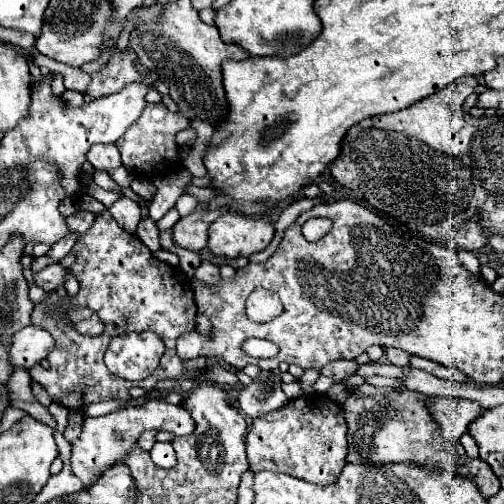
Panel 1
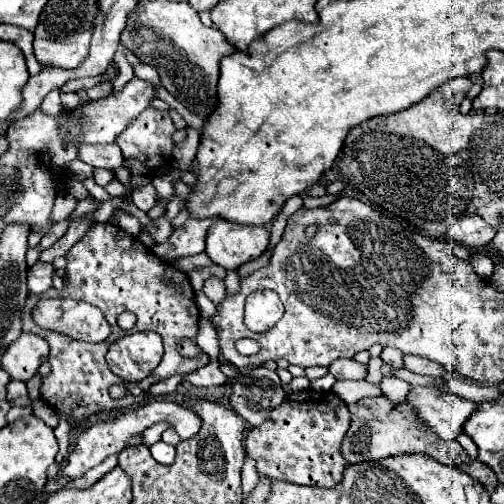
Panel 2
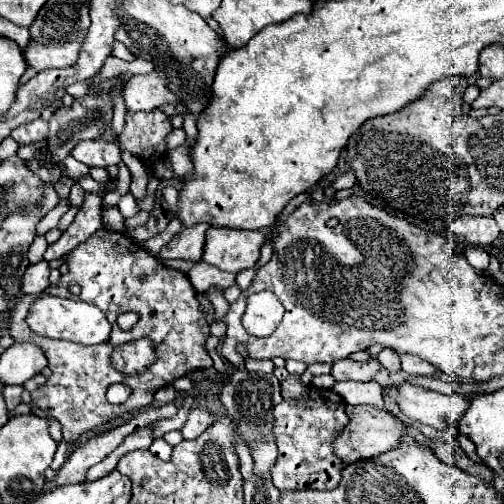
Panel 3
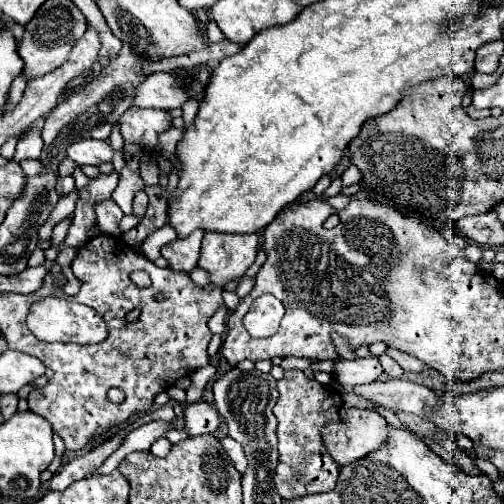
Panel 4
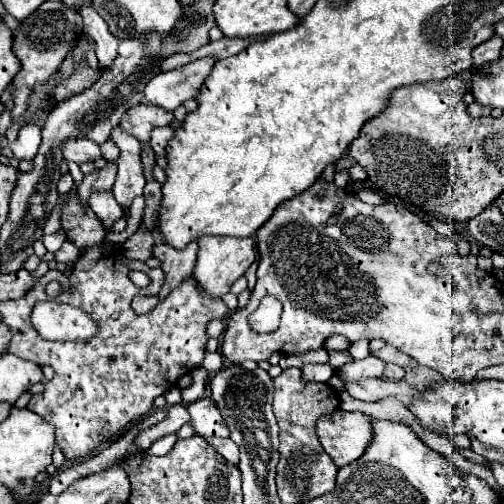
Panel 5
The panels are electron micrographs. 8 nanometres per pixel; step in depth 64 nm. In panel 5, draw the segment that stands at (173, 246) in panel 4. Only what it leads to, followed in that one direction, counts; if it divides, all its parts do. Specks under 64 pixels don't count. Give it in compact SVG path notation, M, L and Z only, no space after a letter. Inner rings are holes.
M192 240L186 248L178 250L168 244L154 246L154 256L162 260L162 270L166 272L166 284L160 290L160 294L168 294L172 288L176 288L184 278L192 276L192 268L196 264L196 252L198 252L198 240Z

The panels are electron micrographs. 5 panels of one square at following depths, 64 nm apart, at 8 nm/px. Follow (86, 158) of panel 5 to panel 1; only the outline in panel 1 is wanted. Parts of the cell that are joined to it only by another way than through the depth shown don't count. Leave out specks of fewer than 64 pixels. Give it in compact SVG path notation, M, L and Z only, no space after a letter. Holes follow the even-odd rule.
M96 144L90 148L90 152L86 156L88 156L88 162L96 170L112 170L112 168L118 168L122 164L120 152L114 144Z

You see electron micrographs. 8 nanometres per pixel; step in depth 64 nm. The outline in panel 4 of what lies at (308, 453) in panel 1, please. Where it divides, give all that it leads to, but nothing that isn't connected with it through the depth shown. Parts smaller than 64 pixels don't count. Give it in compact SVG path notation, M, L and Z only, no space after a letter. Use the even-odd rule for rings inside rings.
M300 370L286 372L284 378L278 380L278 392L280 398L274 406L274 416L278 418L276 434L280 452L280 460L274 474L278 494L284 500L290 500L304 494L334 490L340 466L324 448L322 428L326 428L330 422L340 420L338 412L342 408L342 396L332 386L320 386L316 380L306 378Z

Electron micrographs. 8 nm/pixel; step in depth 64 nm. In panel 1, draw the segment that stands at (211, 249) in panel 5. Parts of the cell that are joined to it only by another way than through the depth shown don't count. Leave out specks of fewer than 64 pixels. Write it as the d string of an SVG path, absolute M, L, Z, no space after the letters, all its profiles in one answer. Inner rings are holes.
M226 212L210 224L208 246L216 256L250 256L264 250L274 238L274 222L266 216L240 216L240 212Z

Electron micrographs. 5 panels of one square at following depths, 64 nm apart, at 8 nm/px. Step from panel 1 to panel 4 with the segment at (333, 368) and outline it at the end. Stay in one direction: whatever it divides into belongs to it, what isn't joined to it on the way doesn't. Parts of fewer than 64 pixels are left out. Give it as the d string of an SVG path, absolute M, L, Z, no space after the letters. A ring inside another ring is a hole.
M376 356L370 358L356 358L356 360L338 360L334 364L334 380L344 386L358 386L370 384L382 374L382 366Z

